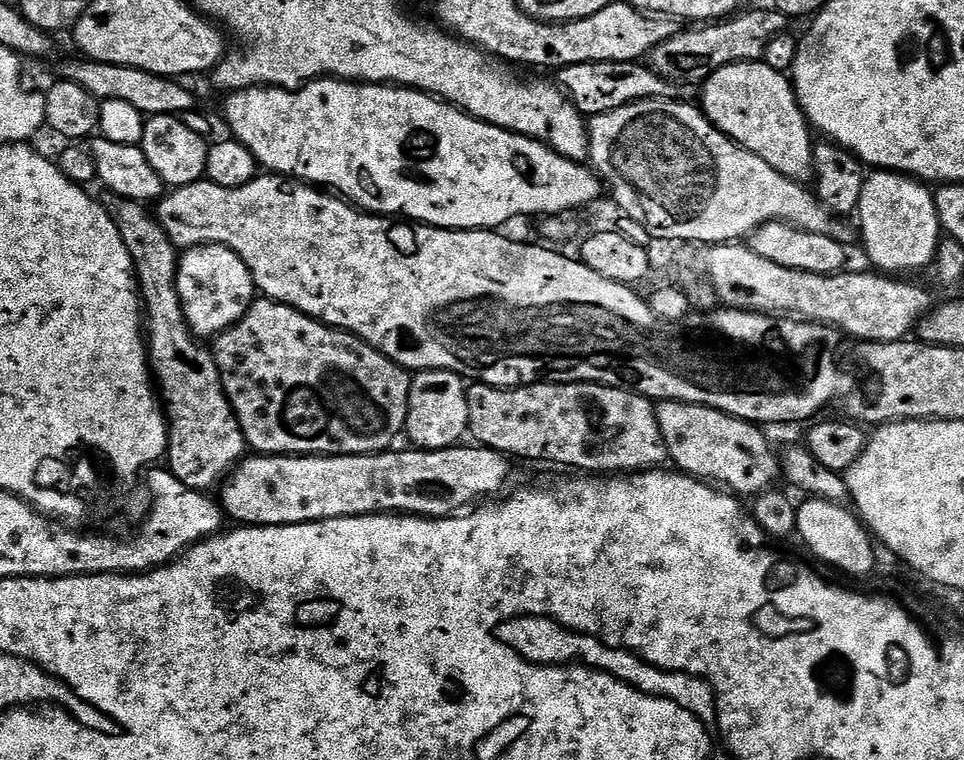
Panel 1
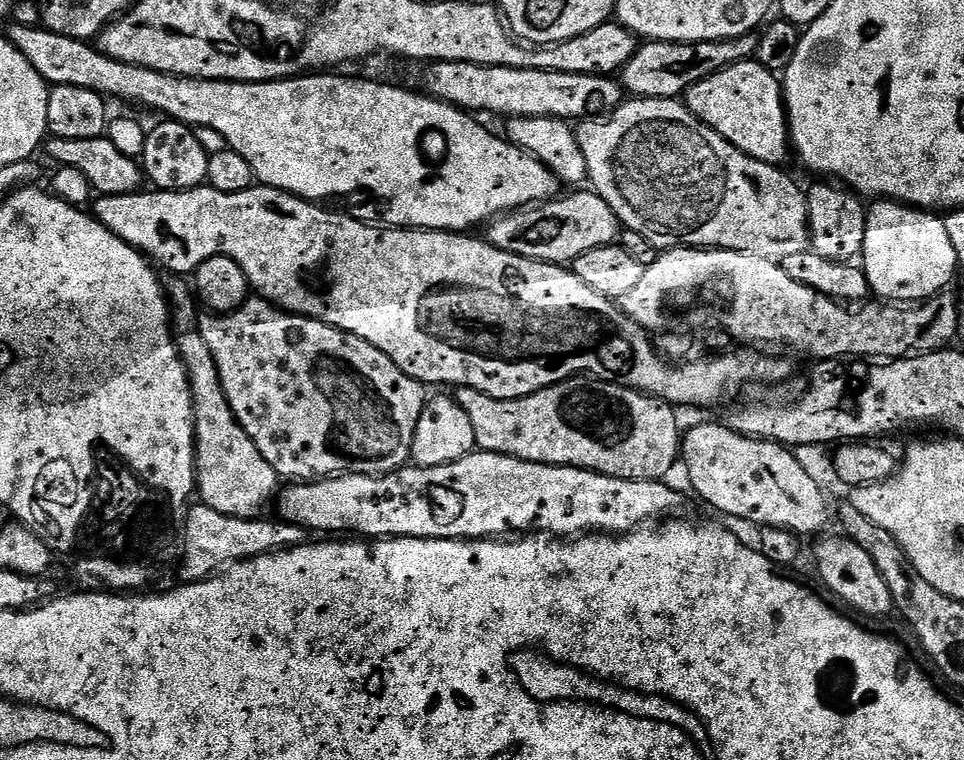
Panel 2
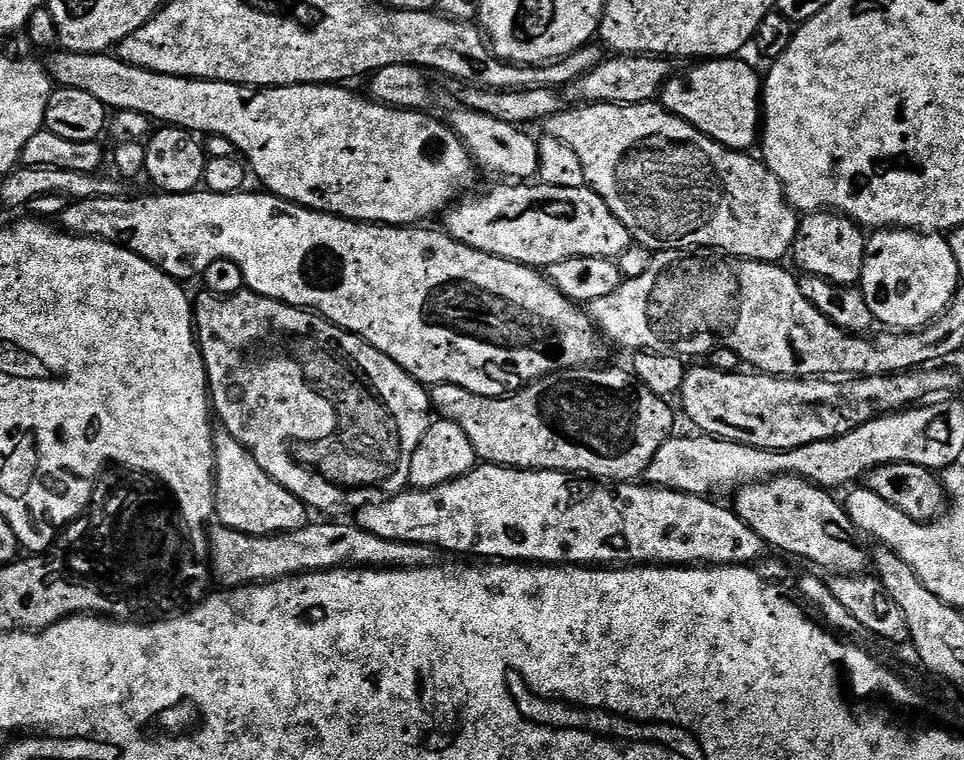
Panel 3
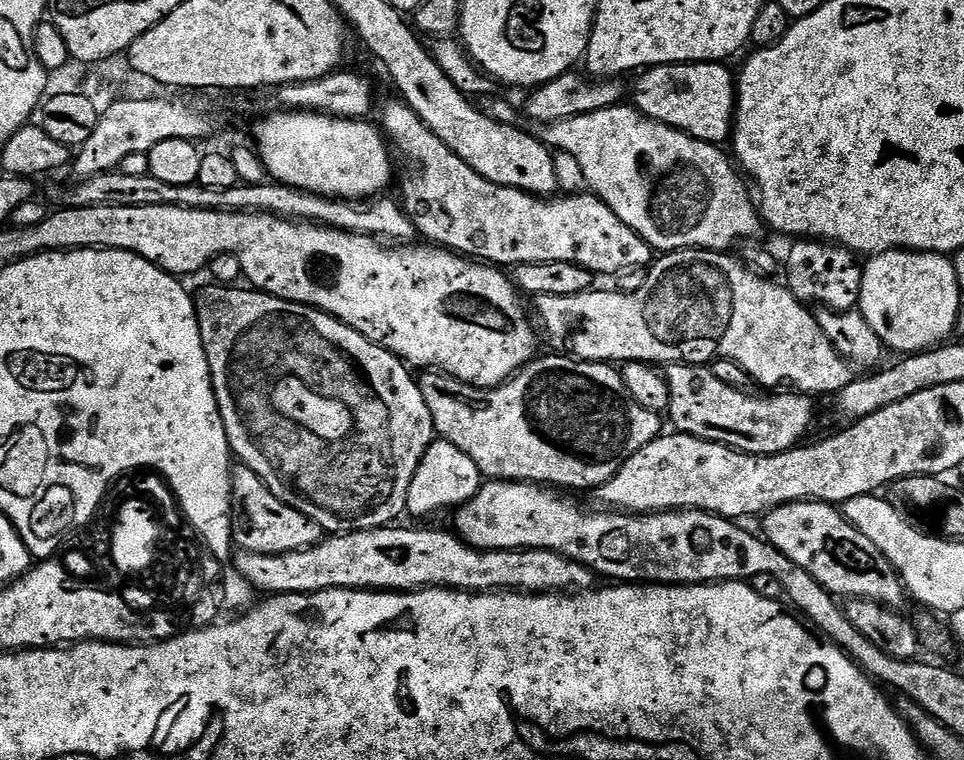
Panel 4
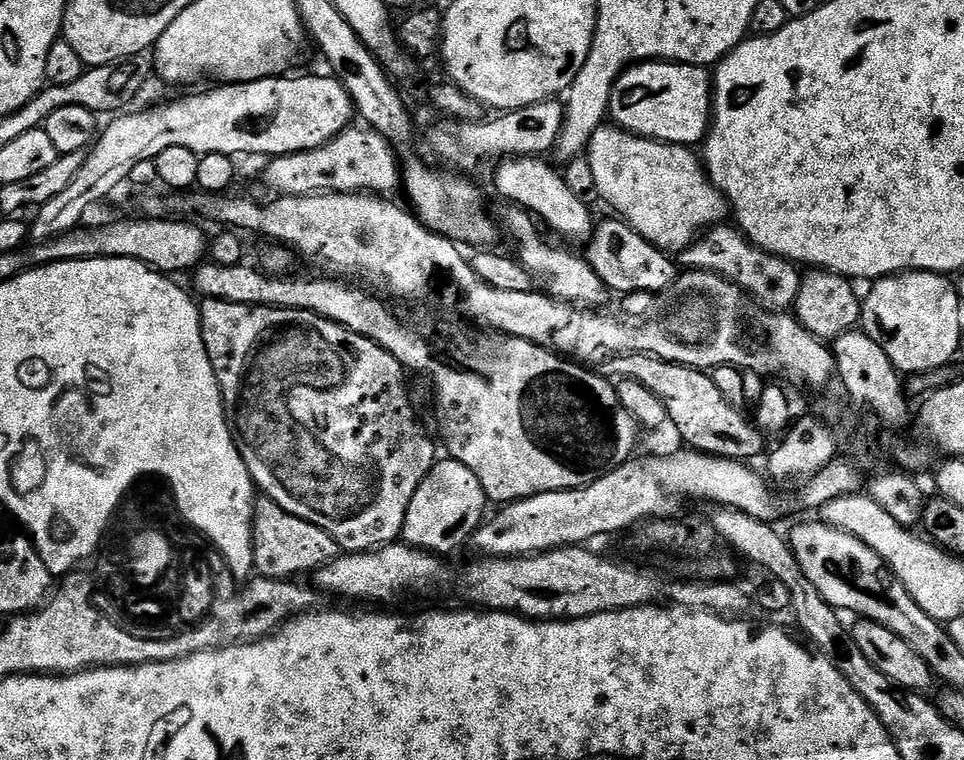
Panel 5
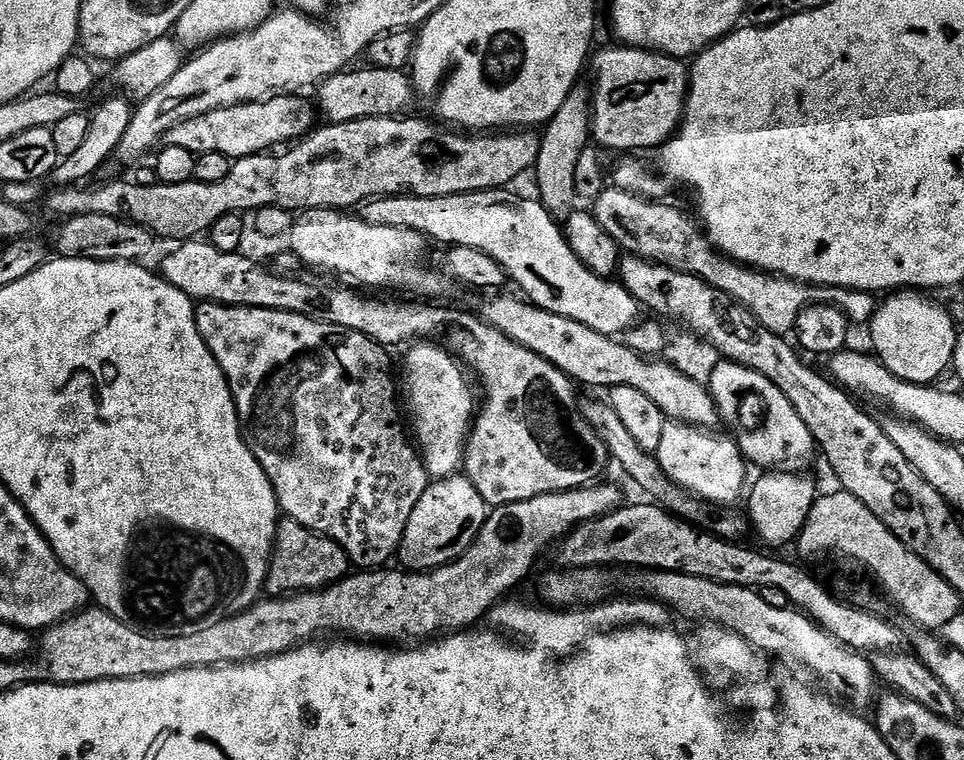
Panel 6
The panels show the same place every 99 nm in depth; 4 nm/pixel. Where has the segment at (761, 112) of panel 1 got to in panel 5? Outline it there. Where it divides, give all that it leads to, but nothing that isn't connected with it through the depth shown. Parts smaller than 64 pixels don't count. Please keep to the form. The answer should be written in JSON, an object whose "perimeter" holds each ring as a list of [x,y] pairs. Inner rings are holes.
{"perimeter":[[[666,60],[641,62],[625,68],[614,82],[608,103],[608,116],[615,127],[625,128],[635,136],[645,136],[647,140],[661,140],[663,144],[696,146],[707,136],[712,122],[713,87],[714,80],[709,69],[699,64],[677,64]]]}

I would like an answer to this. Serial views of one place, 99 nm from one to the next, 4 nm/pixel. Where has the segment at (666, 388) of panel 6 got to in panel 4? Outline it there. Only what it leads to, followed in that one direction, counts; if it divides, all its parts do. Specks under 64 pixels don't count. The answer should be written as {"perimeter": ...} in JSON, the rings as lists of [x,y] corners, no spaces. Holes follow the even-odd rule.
{"perimeter":[[[669,364],[666,368],[666,379],[670,386],[670,392],[672,394],[672,406],[670,409],[670,417],[676,423],[675,431],[677,433],[686,436],[697,436],[703,440],[709,440],[710,442],[718,442],[719,444],[725,444],[731,448],[736,448],[739,452],[748,452],[751,456],[773,456],[779,452],[789,452],[790,449],[797,447],[805,439],[804,435],[808,432],[808,427],[812,424],[812,419],[816,416],[816,408],[812,405],[813,397],[808,394],[797,394],[795,391],[788,390],[785,396],[776,396],[780,394],[772,394],[768,396],[751,396],[751,391],[735,388],[730,386],[726,382],[722,382],[718,378],[714,378],[711,367],[697,366],[695,364]]]}

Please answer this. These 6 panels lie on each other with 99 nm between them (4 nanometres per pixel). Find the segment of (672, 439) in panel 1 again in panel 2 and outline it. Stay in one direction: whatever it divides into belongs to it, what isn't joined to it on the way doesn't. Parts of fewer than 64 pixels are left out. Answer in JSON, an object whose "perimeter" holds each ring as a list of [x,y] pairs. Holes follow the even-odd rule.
{"perimeter":[[[723,422],[717,424],[696,424],[683,433],[680,442],[682,468],[688,471],[692,488],[712,508],[733,516],[736,520],[749,520],[755,526],[784,528],[805,538],[811,532],[828,524],[828,500],[820,489],[820,484],[804,469],[804,464],[791,447],[777,444],[774,440],[756,440],[753,436],[743,436],[730,430]]]}

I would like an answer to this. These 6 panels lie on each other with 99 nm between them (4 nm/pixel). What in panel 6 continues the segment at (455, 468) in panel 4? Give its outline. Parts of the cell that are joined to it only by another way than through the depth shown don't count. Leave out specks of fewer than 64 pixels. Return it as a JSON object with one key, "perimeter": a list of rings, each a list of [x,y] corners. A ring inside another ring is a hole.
{"perimeter":[[[463,474],[446,476],[429,483],[422,498],[418,498],[418,506],[414,506],[410,514],[410,522],[406,522],[398,560],[404,563],[401,565],[405,569],[417,572],[452,564],[459,556],[466,554],[468,547],[476,541],[489,511],[490,506],[482,494],[474,490],[472,483]]]}

